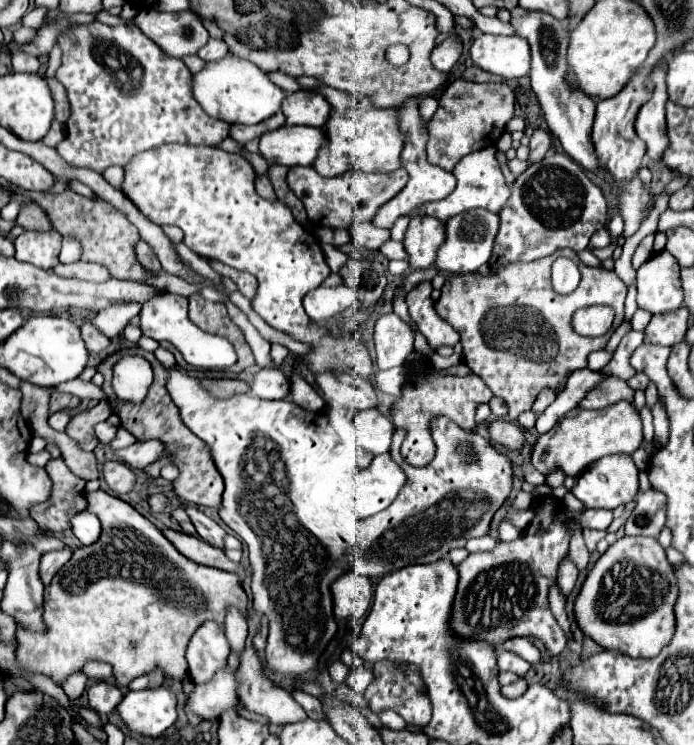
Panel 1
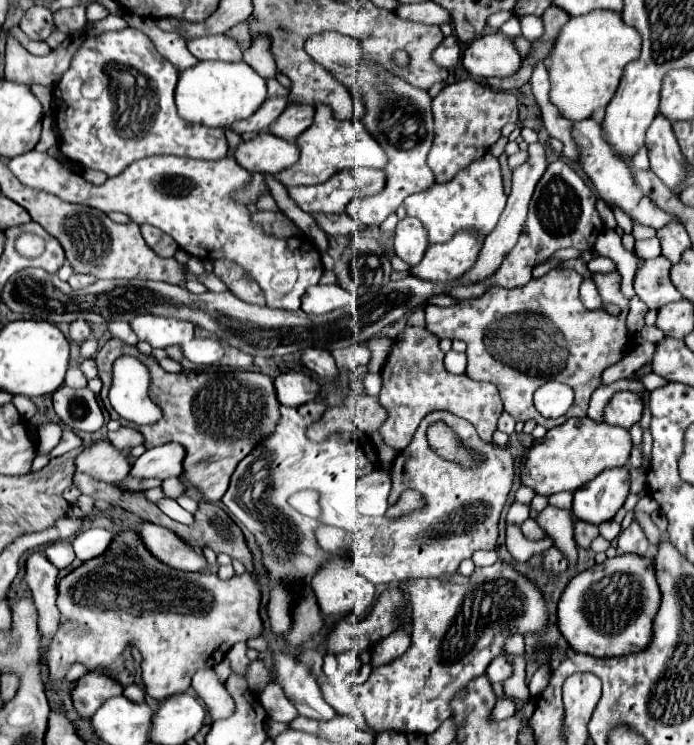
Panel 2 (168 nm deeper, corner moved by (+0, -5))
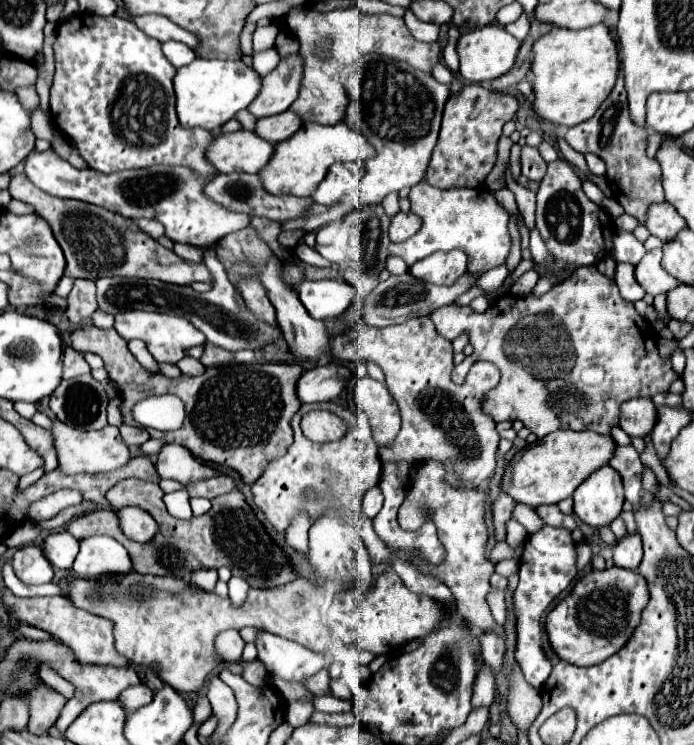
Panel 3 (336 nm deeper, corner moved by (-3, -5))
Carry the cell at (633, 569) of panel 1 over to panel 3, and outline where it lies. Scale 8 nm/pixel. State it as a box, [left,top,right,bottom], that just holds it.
[546,567,648,667]

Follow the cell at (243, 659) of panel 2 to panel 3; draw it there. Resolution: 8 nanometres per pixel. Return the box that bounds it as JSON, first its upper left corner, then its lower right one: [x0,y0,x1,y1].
[214,629,244,661]

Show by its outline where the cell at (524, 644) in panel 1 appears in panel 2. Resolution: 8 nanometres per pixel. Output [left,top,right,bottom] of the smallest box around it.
[505,635,525,655]

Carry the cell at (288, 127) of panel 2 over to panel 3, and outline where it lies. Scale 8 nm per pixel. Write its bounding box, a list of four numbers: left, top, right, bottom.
[254,111,302,145]

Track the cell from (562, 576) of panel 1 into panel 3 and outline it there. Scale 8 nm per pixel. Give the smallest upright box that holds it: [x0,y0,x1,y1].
[512,505,544,533]

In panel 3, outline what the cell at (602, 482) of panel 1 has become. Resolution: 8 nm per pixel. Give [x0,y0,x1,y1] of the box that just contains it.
[574,467,624,527]

